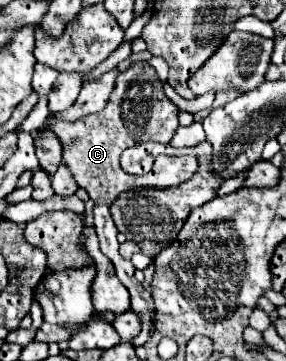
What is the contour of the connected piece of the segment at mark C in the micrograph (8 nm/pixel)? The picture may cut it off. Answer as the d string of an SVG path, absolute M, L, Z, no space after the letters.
M135 63L117 77L115 89L103 111L99 111L97 115L83 117L75 123L51 121L51 129L63 143L63 159L69 171L73 173L77 183L89 193L95 205L99 203L111 205L123 191L145 185L143 177L133 177L121 171L119 157L123 149L135 147L145 141L159 141L159 143L171 141L171 137L179 127L179 119L177 119L177 111L163 111L163 107L167 105L169 101L163 95L163 85L159 83L155 71L147 63Z

